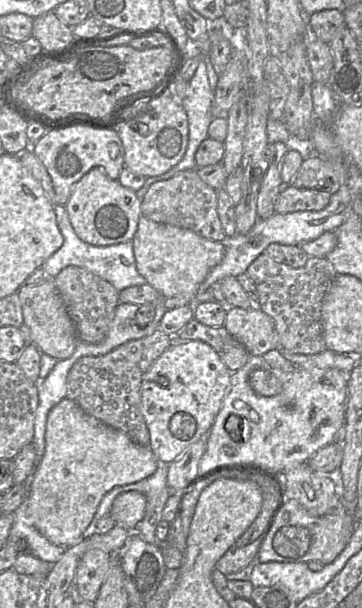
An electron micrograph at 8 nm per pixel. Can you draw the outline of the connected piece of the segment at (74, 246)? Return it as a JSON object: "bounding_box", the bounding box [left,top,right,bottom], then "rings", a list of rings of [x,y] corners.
{"bounding_box":[41,203,147,291],"rings":[[[55,203],[53,208],[58,228],[63,236],[63,243],[41,266],[49,278],[54,278],[64,267],[73,265],[85,268],[100,276],[111,283],[117,291],[147,283],[136,269],[132,240],[106,246],[86,243],[76,235],[72,228],[65,205]]]}

